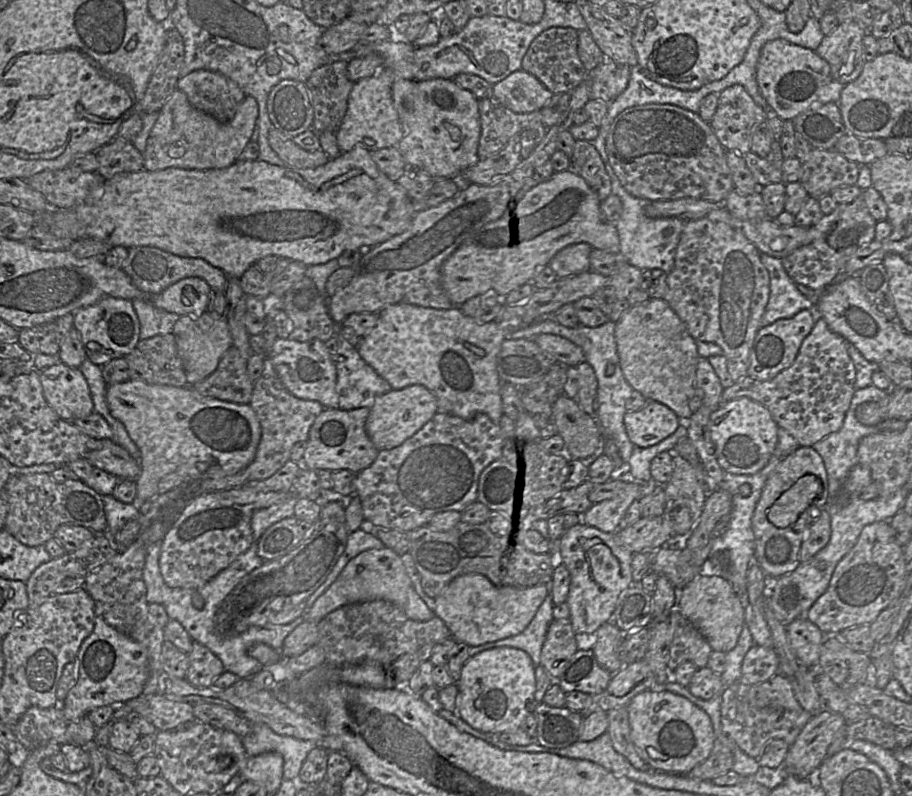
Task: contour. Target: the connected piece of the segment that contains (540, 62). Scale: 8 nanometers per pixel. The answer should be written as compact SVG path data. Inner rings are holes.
M551 27L538 35L529 46L522 69L534 75L553 94L564 94L575 89L586 77L578 55L578 30L571 27Z

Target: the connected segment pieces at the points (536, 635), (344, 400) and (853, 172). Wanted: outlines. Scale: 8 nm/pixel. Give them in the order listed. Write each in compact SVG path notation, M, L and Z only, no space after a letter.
M549 592L531 622L521 633L494 642L487 642L478 646L469 646L469 657L486 649L510 646L527 652L536 668L540 665L541 650L548 627L554 620L553 607L552 595L551 592Z
M340 325L336 326L335 333L338 353L332 356L337 372L335 390L339 409L370 409L375 397L391 391L392 387L362 359L356 347L338 333Z
M813 148L809 159L803 162L800 182L809 196L820 199L835 188L856 185L860 167L834 149Z

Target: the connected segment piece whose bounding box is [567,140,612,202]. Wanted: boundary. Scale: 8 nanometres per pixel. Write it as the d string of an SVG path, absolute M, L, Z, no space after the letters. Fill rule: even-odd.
M576 140L571 162L572 167L567 171L574 171L582 176L601 202L612 193L611 179L592 142Z

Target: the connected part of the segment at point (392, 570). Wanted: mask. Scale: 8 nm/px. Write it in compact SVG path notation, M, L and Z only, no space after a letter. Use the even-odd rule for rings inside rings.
M383 547L362 551L351 558L326 590L306 606L301 617L303 620L318 622L344 604L371 599L389 601L399 607L408 618L416 621L427 621L435 616L433 610L414 590L400 556L393 550Z

